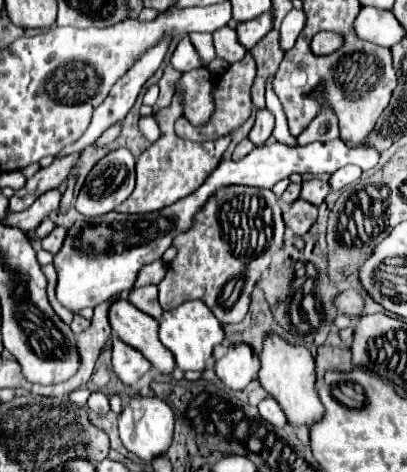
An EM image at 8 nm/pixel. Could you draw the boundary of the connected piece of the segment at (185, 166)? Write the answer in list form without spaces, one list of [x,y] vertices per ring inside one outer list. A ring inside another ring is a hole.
[[[160,108],[154,114],[154,118],[160,126],[162,136],[148,150],[144,150],[140,154],[140,158],[136,160],[136,188],[130,194],[130,198],[126,198],[116,208],[118,212],[146,214],[146,212],[162,210],[162,208],[174,204],[176,200],[180,200],[182,196],[188,196],[206,180],[206,176],[210,176],[210,172],[214,172],[214,168],[222,160],[224,150],[228,148],[228,144],[232,140],[232,134],[220,136],[218,140],[212,140],[212,142],[184,140],[174,132],[174,122],[178,116],[164,114],[164,108]]]

